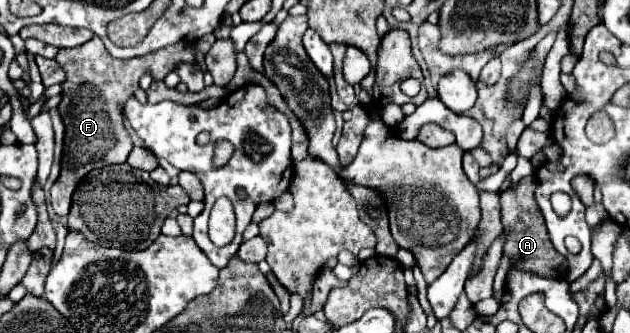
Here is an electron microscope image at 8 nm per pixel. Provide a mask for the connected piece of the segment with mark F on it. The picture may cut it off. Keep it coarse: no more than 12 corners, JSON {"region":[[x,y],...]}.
{"region":[[98,36],[56,56],[66,72],[58,216],[94,168],[134,148],[124,100],[144,74],[194,62],[190,44],[118,60]]}

